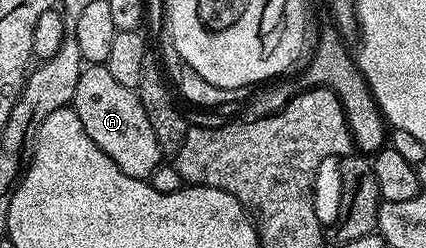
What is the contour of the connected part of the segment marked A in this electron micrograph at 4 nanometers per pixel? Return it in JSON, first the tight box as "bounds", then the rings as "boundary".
{"bounds":[71,65,163,181],"boundary":[[[89,65],[82,70],[79,85],[75,85],[71,110],[81,122],[81,127],[87,129],[89,142],[96,145],[122,175],[145,181],[155,168],[161,166],[163,156],[159,141],[155,137],[155,129],[151,129],[151,121],[147,121],[141,98],[134,88],[119,85],[105,66]]]}

